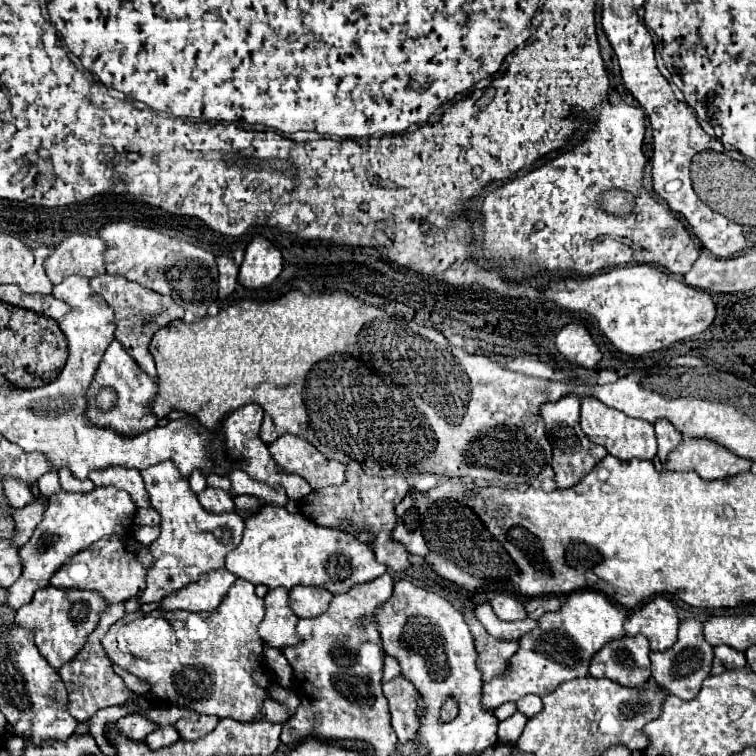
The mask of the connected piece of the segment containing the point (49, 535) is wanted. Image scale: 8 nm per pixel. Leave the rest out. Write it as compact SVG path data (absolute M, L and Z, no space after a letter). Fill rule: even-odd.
M95 488L89 494L75 494L75 492L59 492L57 496L49 498L49 506L45 510L45 516L41 524L35 528L33 536L25 546L19 548L19 558L23 572L19 580L7 588L7 606L13 610L19 610L21 606L29 604L33 600L35 590L45 588L49 584L51 576L75 554L81 550L93 546L101 538L119 534L121 538L133 530L133 518L135 518L137 506L133 504L131 496L127 492L121 492L117 488Z

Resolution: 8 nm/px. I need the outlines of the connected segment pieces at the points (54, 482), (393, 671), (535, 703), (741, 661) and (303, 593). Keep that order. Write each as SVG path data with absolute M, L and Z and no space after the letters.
M47 472L45 476L41 476L37 480L37 486L39 486L39 494L49 498L51 494L57 494L61 490L61 484L59 484L59 476L55 472Z
M385 656L385 668L383 668L383 682L387 682L387 680L393 680L395 676L399 674L399 664L397 664L397 660L393 660L391 656Z
M535 694L523 696L523 698L517 700L515 704L517 704L517 710L519 710L521 714L525 714L527 718L533 718L533 716L539 714L539 710L541 710L541 698L535 696Z
M715 646L713 674L721 674L725 670L735 670L745 666L747 666L747 660L743 652L737 652L735 648L729 648L729 646Z
M297 586L297 588L291 588L289 604L299 618L315 618L321 612L325 612L331 598L333 598L333 594L325 592L323 588Z

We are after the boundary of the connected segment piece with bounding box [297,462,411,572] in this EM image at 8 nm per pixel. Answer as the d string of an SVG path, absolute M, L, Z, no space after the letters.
M357 462L349 464L347 466L347 472L345 472L345 482L337 488L321 488L321 490L313 490L309 496L305 496L303 500L297 502L297 508L299 512L319 524L319 526L325 526L325 528L341 528L341 530L347 530L347 532L363 532L367 530L373 538L371 538L371 548L375 552L375 558L389 566L391 570L399 572L399 570L405 570L409 566L409 552L391 540L391 530L393 530L393 524L395 524L395 516L393 516L393 508L403 500L403 496L411 490L411 486L407 484L405 476L401 474L395 474L395 476L389 476L389 478L379 478L379 476L369 476L365 474Z

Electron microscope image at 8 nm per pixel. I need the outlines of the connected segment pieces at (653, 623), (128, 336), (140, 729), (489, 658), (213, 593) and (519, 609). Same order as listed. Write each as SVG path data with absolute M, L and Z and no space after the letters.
M655 596L629 616L625 622L625 634L643 634L649 640L653 652L665 652L677 642L677 626L679 616L673 604L663 596Z
M105 274L105 276L95 276L91 280L91 288L101 294L105 298L105 302L109 304L109 308L115 312L115 324L117 324L117 330L115 330L115 340L119 340L123 344L123 348L135 358L135 362L139 364L139 368L149 376L149 378L155 378L155 364L153 364L153 358L149 354L149 342L151 342L151 336L159 330L159 328L165 328L169 326L173 320L179 320L183 318L183 308L177 306L177 302L171 298L171 296L163 296L163 294L157 294L149 288L143 288L135 282L129 282L125 280L123 276L111 276L111 274Z
M127 714L123 718L119 718L117 722L113 722L111 728L105 730L105 738L111 742L117 736L125 736L125 738L135 738L137 742L143 742L145 736L149 732L153 732L157 726L153 722L149 722L145 716L139 714Z
M465 612L465 618L471 628L475 648L479 652L477 666L481 668L483 682L489 682L493 676L499 676L505 670L509 670L509 660L519 650L519 642L507 642L489 636L473 612Z
M217 568L213 572L205 572L197 582L189 584L187 588L181 588L177 592L171 592L163 598L163 610L187 610L187 612L215 612L221 600L225 598L225 592L233 586L237 580L235 574L231 574L227 568Z
M495 594L489 604L491 604L495 616L501 620L513 622L513 620L525 620L527 618L523 602L511 594Z

